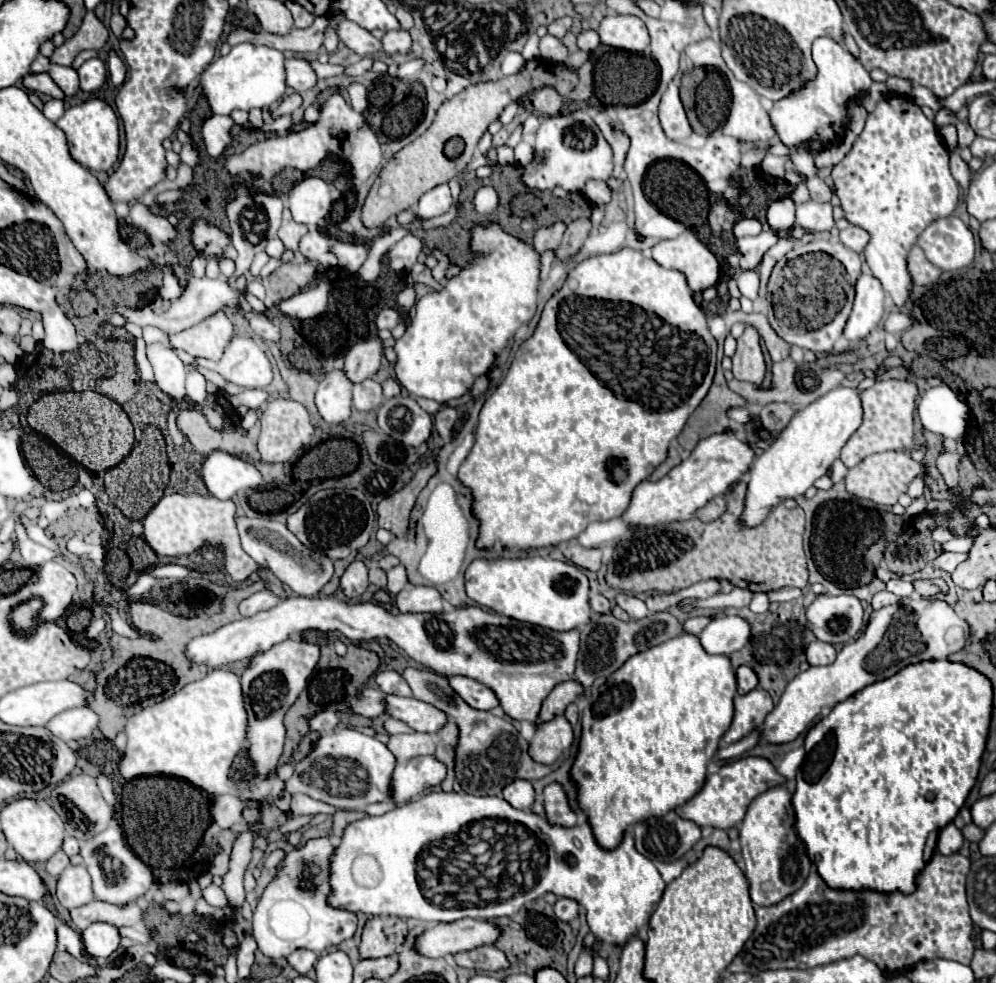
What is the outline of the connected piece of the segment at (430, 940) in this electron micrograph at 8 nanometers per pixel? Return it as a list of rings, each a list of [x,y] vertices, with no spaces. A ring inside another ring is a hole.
[[[460,919],[452,923],[436,923],[414,941],[414,949],[424,957],[446,957],[478,945],[492,945],[500,929],[492,921]]]

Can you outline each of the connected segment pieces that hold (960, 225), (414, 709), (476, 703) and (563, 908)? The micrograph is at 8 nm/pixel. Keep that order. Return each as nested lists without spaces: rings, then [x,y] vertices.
[[[956,215],[932,221],[920,233],[918,245],[926,259],[942,271],[958,271],[968,267],[976,253],[972,231]]]
[[[384,695],[384,703],[388,717],[406,723],[414,731],[436,733],[448,721],[448,717],[440,709],[434,709],[432,705],[426,705],[424,701],[418,701],[414,697]]]
[[[448,677],[450,687],[474,709],[494,709],[498,707],[498,699],[494,697],[492,689],[488,689],[486,685],[470,679],[470,677]]]
[[[558,897],[558,901],[554,903],[554,913],[558,919],[568,923],[574,917],[578,917],[578,903],[574,899],[568,899],[568,897]]]

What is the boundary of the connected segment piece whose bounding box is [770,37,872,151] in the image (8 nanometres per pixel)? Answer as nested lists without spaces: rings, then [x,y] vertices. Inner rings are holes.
[[[818,37],[812,43],[812,61],[818,69],[816,77],[794,89],[784,99],[774,101],[774,107],[770,109],[770,123],[776,129],[778,139],[792,151],[840,143],[848,127],[848,105],[864,95],[872,85],[860,59],[832,37]]]

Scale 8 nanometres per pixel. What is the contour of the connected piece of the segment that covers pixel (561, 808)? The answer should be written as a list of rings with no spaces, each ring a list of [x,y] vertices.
[[[550,783],[544,789],[544,811],[550,825],[560,825],[560,827],[576,825],[576,815],[572,813],[566,801],[566,793],[558,783]]]

